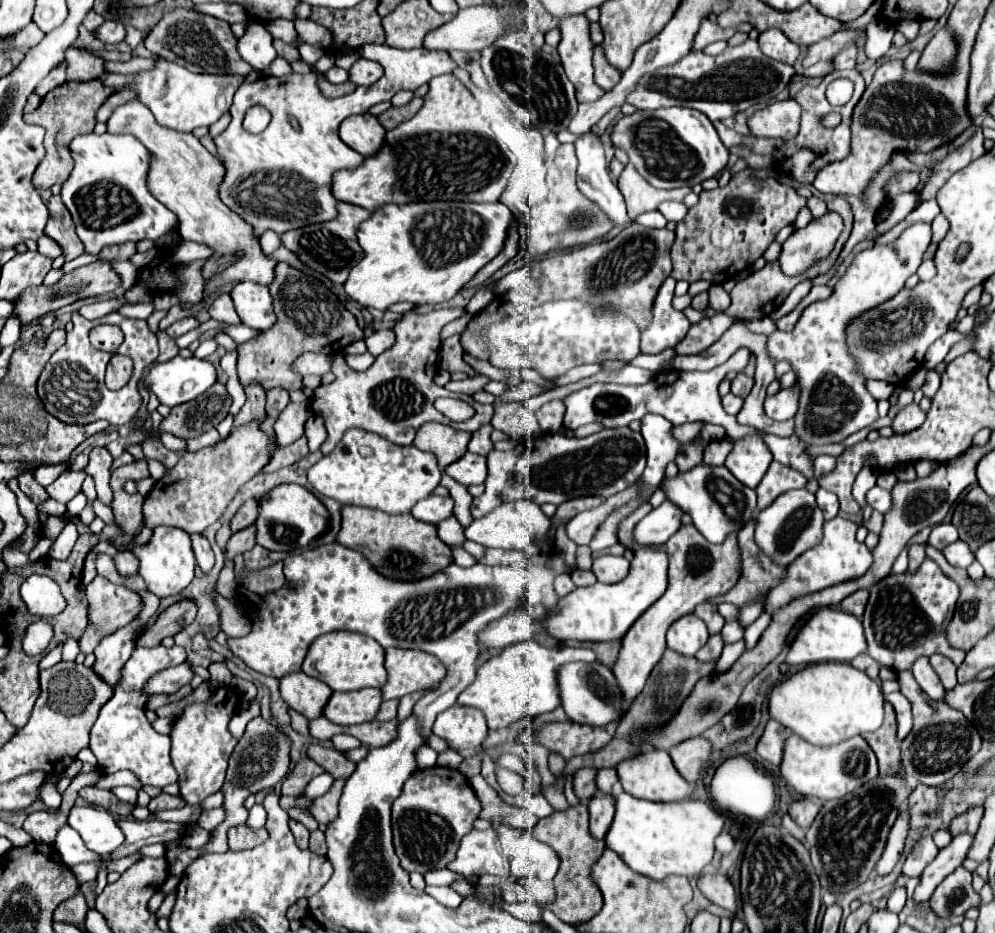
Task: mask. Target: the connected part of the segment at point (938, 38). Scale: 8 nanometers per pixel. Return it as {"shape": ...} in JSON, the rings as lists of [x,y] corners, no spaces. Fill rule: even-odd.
{"shape":[[[940,29],[932,41],[926,45],[922,51],[922,59],[918,63],[920,69],[930,69],[930,71],[942,71],[950,67],[952,57],[956,55],[956,43],[952,41],[952,35],[944,29]]]}

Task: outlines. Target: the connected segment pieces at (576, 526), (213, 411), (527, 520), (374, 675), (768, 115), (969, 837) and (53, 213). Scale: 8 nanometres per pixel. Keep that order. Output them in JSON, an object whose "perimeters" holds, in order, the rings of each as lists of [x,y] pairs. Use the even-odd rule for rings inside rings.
{"perimeters":[[[[634,485],[628,487],[626,491],[618,493],[616,497],[610,497],[606,499],[600,507],[596,509],[590,509],[586,513],[578,513],[574,519],[568,521],[566,525],[566,535],[576,543],[576,545],[588,545],[592,535],[596,533],[596,529],[600,527],[600,523],[614,511],[614,507],[620,507],[624,505],[624,501],[632,499],[636,495],[636,489]]],[[[216,383],[210,387],[204,397],[196,401],[188,401],[172,409],[172,413],[162,421],[160,431],[172,433],[176,437],[188,439],[198,437],[202,431],[216,427],[220,421],[228,417],[228,409],[232,405],[232,397],[226,391],[224,383]]],[[[514,501],[502,503],[492,513],[474,519],[470,527],[466,527],[466,539],[476,541],[484,547],[500,547],[500,549],[522,549],[530,551],[536,549],[538,541],[544,541],[550,529],[550,519],[542,513],[542,509],[532,501]]],[[[332,631],[320,635],[308,649],[302,671],[314,679],[324,681],[332,691],[358,691],[366,687],[382,687],[386,683],[384,649],[370,637],[350,631]]],[[[794,99],[776,101],[748,117],[748,127],[760,137],[792,137],[798,131],[800,105]]],[[[964,831],[964,833],[954,835],[954,839],[952,839],[952,843],[948,847],[940,849],[936,859],[924,869],[924,873],[920,877],[920,885],[914,891],[914,899],[916,901],[920,901],[920,903],[928,901],[932,897],[934,889],[938,887],[938,883],[946,875],[950,875],[956,867],[962,865],[962,861],[968,855],[968,849],[972,847],[972,841],[974,841],[974,835]]],[[[58,195],[50,197],[48,209],[50,209],[50,219],[48,219],[48,225],[44,229],[44,235],[62,247],[64,259],[74,259],[74,257],[82,255],[84,247],[82,247],[82,243],[74,231],[74,223],[72,223],[70,213],[62,205]]]]}

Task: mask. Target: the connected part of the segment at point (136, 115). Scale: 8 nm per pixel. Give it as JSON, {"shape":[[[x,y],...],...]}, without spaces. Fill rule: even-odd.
{"shape":[[[138,99],[128,101],[126,105],[120,105],[112,117],[108,119],[108,131],[110,133],[130,133],[138,137],[154,155],[154,161],[150,165],[148,173],[148,189],[152,195],[162,201],[170,211],[176,213],[178,217],[178,233],[182,239],[204,243],[210,249],[214,249],[214,259],[226,259],[230,257],[232,261],[228,267],[222,271],[214,273],[208,279],[204,299],[194,305],[192,309],[182,309],[182,307],[172,307],[168,315],[160,321],[160,331],[164,331],[168,325],[182,317],[195,317],[200,309],[208,305],[208,299],[216,295],[224,285],[234,285],[236,281],[254,281],[258,285],[270,285],[274,281],[274,267],[276,259],[266,255],[260,247],[260,239],[254,235],[254,229],[244,221],[238,213],[232,213],[224,201],[220,201],[220,181],[224,181],[224,163],[220,157],[212,155],[206,151],[206,147],[200,143],[198,137],[192,133],[180,133],[172,131],[168,127],[162,127],[152,113],[142,105]]]}

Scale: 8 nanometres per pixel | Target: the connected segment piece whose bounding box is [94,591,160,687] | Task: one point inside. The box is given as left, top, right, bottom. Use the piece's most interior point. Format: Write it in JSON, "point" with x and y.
{"point":[114,650]}

